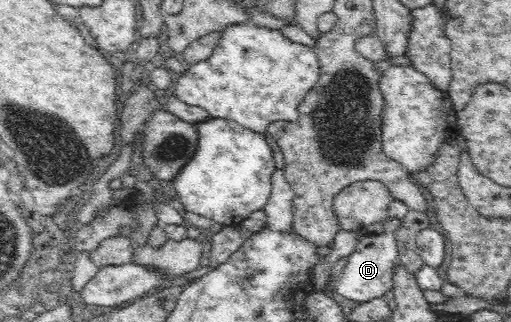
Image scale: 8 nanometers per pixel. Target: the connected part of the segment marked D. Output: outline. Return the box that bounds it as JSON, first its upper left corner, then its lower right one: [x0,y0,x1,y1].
[334,219,401,303]

